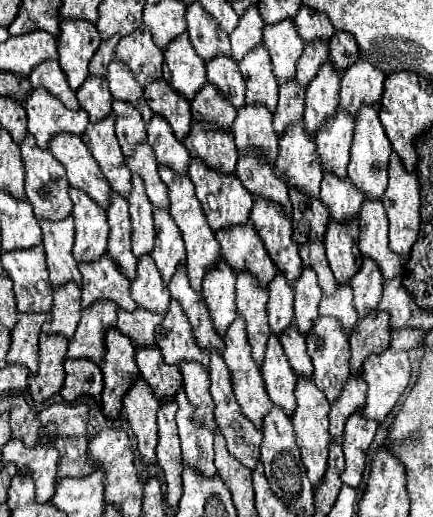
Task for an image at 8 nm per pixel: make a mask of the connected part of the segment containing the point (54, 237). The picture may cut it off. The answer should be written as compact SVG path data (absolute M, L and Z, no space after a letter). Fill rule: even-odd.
M72 216L64 220L42 220L40 222L44 234L44 250L46 250L46 268L50 274L50 282L54 288L74 280L82 284L82 276L76 268L76 260L72 256L74 244L74 220Z

